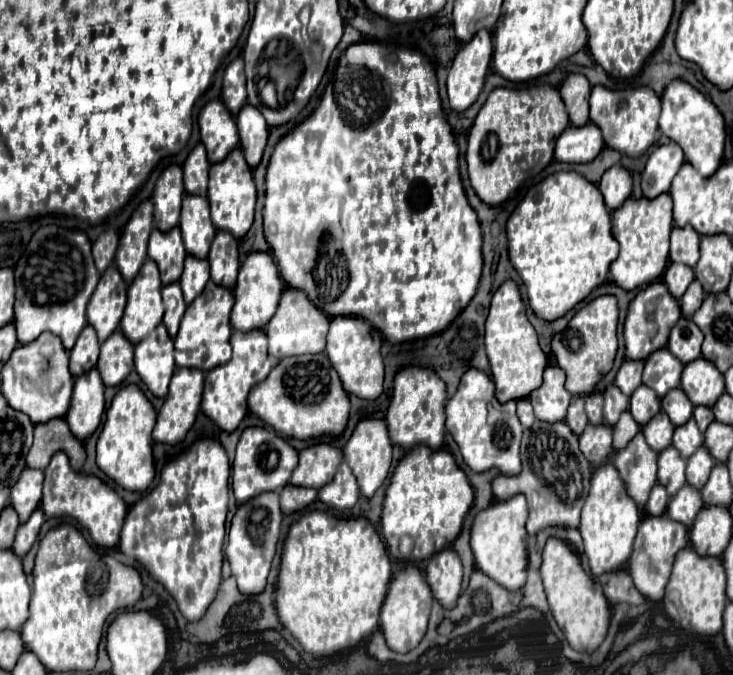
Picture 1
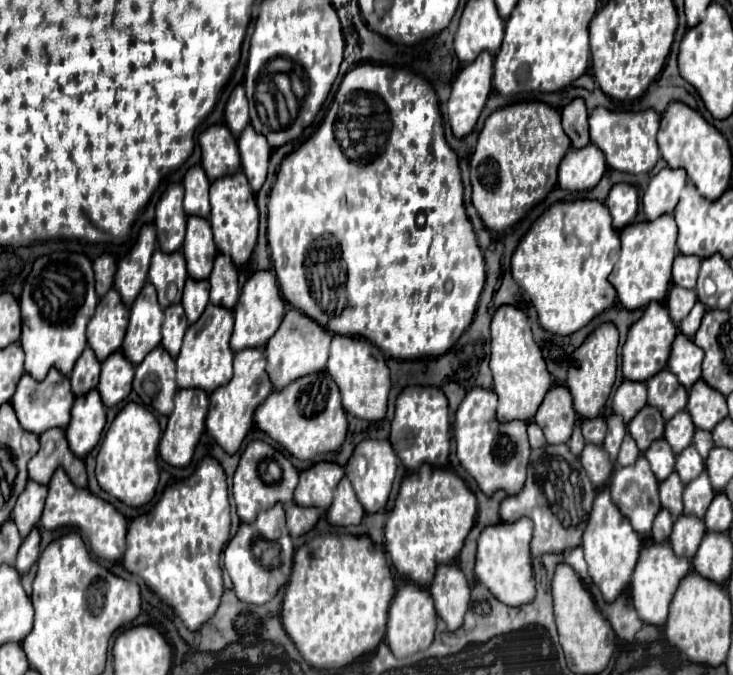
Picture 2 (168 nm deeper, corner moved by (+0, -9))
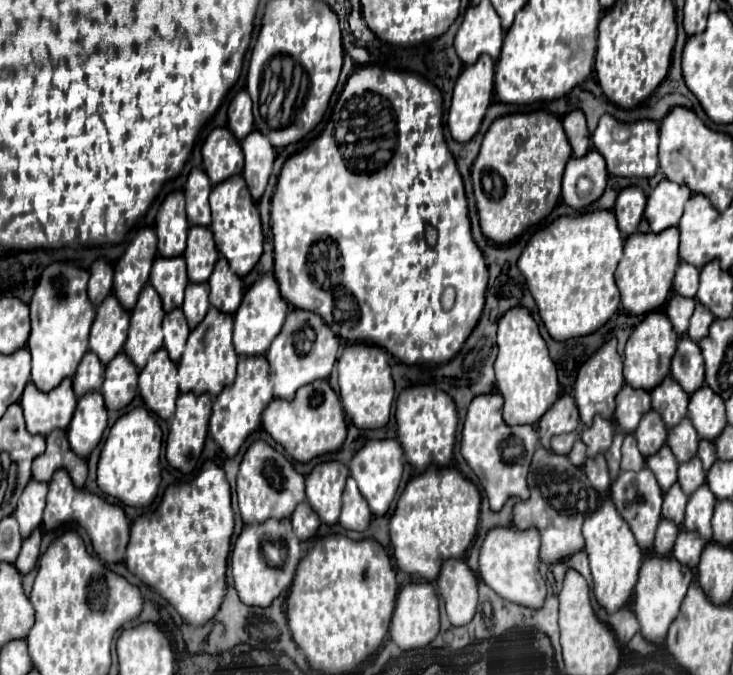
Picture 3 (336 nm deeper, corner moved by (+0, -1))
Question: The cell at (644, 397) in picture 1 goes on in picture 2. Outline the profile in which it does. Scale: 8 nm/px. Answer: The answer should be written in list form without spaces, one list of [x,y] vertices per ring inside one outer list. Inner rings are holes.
[[[646,405],[644,409],[640,409],[636,413],[636,417],[628,423],[628,431],[630,435],[636,439],[638,449],[646,451],[648,445],[656,439],[664,435],[664,417],[660,415],[660,411],[656,407]]]

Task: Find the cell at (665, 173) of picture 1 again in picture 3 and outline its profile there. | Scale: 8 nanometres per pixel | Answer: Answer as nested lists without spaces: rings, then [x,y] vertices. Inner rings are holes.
[[[662,179],[658,187],[650,193],[644,213],[650,223],[650,231],[662,233],[670,227],[678,227],[690,195],[692,193],[686,185],[676,185],[668,179]]]

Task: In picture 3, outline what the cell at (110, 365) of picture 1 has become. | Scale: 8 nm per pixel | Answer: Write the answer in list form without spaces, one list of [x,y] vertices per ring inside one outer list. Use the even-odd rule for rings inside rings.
[[[118,353],[108,365],[106,365],[106,379],[100,389],[104,395],[104,403],[108,411],[118,411],[130,405],[130,401],[136,397],[138,391],[138,369],[128,361],[126,353]]]

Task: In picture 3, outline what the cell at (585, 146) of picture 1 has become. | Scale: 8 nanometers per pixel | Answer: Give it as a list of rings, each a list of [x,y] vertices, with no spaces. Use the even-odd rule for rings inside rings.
[[[590,149],[586,157],[572,157],[568,161],[562,181],[562,201],[572,209],[584,209],[602,197],[606,183],[608,171],[604,157],[596,149]]]

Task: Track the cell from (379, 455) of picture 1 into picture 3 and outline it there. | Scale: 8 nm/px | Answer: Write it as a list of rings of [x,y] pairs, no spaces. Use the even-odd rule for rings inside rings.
[[[386,439],[386,441],[368,441],[350,461],[350,475],[356,479],[360,493],[366,497],[370,511],[378,517],[384,515],[398,491],[400,479],[402,479],[402,469],[404,469],[404,453],[398,441]]]

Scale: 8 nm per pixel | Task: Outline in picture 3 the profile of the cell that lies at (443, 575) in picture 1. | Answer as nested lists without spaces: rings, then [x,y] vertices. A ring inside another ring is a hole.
[[[448,559],[442,565],[438,591],[444,597],[446,613],[454,627],[472,621],[478,605],[478,579],[464,559]]]

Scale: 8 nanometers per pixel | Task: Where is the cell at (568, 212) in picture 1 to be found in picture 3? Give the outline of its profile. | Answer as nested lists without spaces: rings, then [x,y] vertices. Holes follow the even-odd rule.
[[[612,211],[560,217],[532,235],[518,265],[552,339],[568,341],[590,335],[618,313],[620,293],[614,271],[622,259],[622,249],[624,239]]]

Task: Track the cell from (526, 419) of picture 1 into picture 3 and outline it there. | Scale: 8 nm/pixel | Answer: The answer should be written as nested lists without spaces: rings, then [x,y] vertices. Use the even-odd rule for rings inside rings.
[[[572,431],[572,433],[564,433],[564,435],[558,435],[552,439],[552,451],[558,453],[558,455],[568,455],[574,441],[578,439],[578,433]]]

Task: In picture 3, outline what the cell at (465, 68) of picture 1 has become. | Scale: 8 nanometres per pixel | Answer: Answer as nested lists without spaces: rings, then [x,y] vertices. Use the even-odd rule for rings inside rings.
[[[482,55],[478,63],[466,67],[462,75],[458,77],[454,85],[454,95],[452,95],[452,105],[448,113],[448,129],[454,141],[458,143],[468,143],[480,129],[482,119],[486,115],[486,109],[492,103],[492,89],[494,89],[494,61],[488,55]]]

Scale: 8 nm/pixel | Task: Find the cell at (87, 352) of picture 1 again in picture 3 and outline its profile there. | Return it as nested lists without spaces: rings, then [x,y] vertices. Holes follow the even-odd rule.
[[[88,351],[80,361],[78,371],[72,379],[76,397],[82,397],[84,393],[90,393],[90,391],[98,391],[100,381],[104,381],[104,365],[100,365],[100,359],[92,351]]]

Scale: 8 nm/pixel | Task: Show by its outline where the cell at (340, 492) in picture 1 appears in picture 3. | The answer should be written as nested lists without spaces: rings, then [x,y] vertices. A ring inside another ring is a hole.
[[[352,477],[346,483],[344,497],[342,497],[342,513],[340,513],[340,525],[350,531],[366,531],[372,521],[372,513],[368,509],[366,499],[356,487],[356,481]]]

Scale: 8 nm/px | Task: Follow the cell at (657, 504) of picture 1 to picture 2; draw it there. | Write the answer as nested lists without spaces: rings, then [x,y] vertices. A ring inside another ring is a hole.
[[[660,509],[654,519],[654,525],[652,525],[652,539],[654,541],[668,541],[670,531],[672,531],[672,515],[668,509]]]

